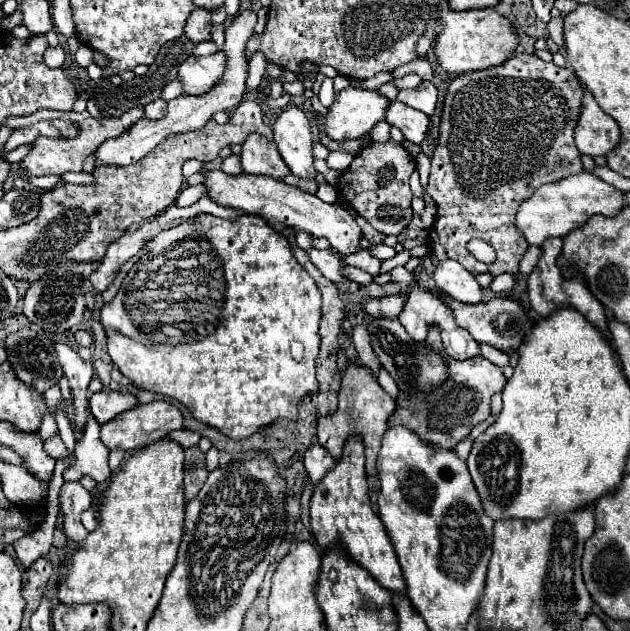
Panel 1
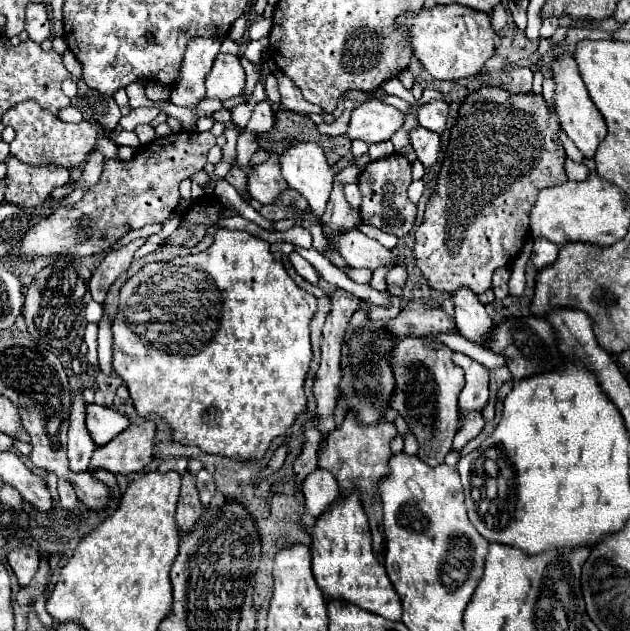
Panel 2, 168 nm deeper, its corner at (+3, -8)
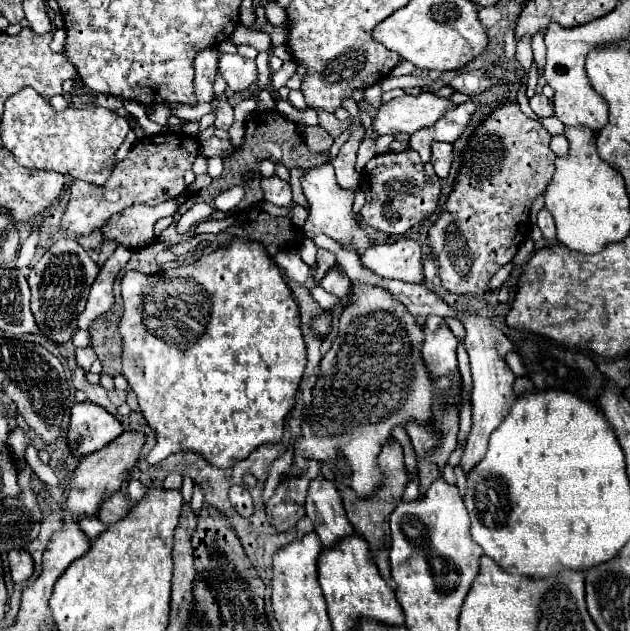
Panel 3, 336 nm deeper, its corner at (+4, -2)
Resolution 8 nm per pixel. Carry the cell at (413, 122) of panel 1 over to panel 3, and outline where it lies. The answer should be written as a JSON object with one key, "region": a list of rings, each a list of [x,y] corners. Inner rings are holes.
{"region":[[[435,142],[431,162],[435,166],[435,174],[439,178],[447,178],[449,170],[451,170],[451,164],[453,164],[453,146],[443,144],[443,142]]]}

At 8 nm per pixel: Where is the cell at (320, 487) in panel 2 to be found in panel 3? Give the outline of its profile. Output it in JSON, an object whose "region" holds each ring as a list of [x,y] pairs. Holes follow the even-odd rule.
{"region":[[[315,478],[307,492],[305,512],[311,518],[315,532],[319,534],[325,548],[333,548],[341,538],[353,534],[353,526],[345,516],[341,496],[335,482]]]}

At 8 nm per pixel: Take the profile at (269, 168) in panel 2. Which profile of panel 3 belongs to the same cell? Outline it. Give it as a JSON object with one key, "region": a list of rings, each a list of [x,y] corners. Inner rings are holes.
{"region":[[[273,176],[273,178],[263,178],[261,180],[261,188],[265,192],[265,200],[277,204],[277,206],[287,206],[293,202],[291,198],[291,186],[281,180],[279,176]]]}

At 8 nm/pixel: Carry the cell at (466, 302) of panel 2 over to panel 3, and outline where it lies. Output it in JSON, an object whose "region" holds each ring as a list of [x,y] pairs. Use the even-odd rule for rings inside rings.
{"region":[[[463,312],[463,316],[459,316],[459,320],[463,322],[467,336],[463,340],[463,346],[471,358],[471,374],[473,374],[473,394],[471,394],[471,404],[473,404],[473,428],[471,434],[467,438],[467,446],[463,450],[463,458],[461,458],[461,470],[467,474],[469,470],[475,468],[477,462],[483,460],[485,456],[485,448],[489,444],[489,436],[491,432],[505,420],[505,416],[511,412],[511,406],[515,402],[515,392],[513,392],[513,382],[515,382],[515,374],[511,372],[511,368],[505,364],[505,356],[507,352],[513,350],[511,340],[507,340],[507,336],[497,330],[489,318],[481,318],[477,314],[471,312]]]}

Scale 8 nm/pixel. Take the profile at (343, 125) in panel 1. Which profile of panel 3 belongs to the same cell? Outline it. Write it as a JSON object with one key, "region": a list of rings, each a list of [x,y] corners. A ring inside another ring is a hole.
{"region":[[[423,92],[417,96],[401,96],[391,100],[389,104],[383,104],[375,130],[379,134],[413,134],[425,126],[433,126],[445,112],[457,108],[449,98],[441,98],[433,92]]]}

